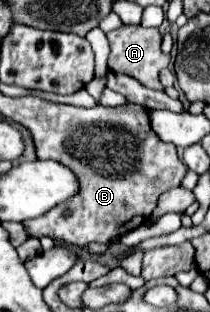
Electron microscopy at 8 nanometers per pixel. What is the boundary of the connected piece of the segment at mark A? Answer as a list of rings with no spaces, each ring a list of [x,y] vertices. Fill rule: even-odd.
[[[121,26],[107,34],[111,54],[109,54],[109,70],[117,74],[127,74],[139,80],[143,86],[153,90],[163,90],[163,84],[159,82],[159,72],[169,66],[169,54],[161,50],[161,32],[159,28],[143,28],[143,26]]]

